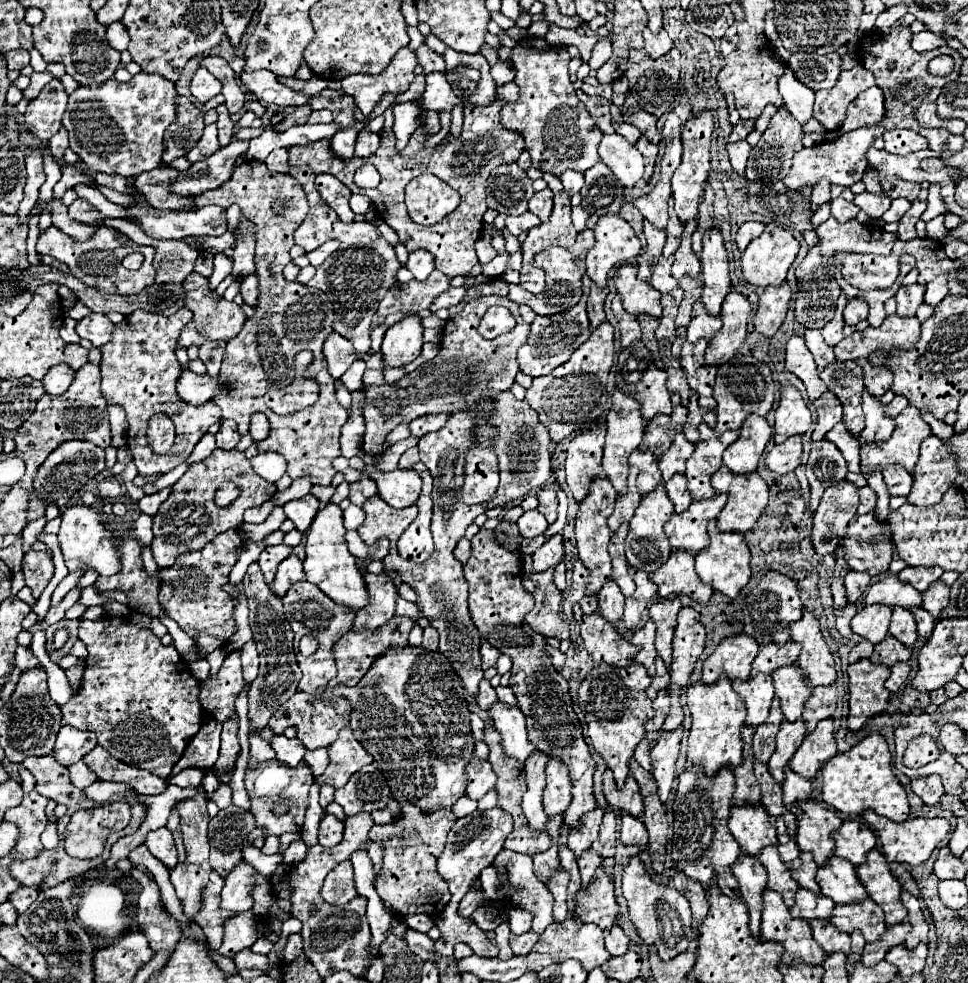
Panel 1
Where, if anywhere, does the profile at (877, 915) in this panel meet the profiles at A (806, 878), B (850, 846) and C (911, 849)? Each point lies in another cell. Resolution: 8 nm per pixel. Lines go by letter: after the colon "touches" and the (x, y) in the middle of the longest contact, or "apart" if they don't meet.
A: apart
B: apart
C: apart

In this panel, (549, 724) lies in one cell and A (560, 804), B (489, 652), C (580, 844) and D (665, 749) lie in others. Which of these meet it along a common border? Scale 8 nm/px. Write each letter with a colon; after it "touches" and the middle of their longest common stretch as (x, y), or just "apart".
A: touches (569, 780)
B: touches (492, 645)
C: touches (584, 817)
D: apart

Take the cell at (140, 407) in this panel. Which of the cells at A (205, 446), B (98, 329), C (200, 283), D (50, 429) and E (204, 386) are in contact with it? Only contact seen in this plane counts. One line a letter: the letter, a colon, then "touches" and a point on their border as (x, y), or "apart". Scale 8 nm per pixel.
A: touches (196, 444)
B: touches (110, 338)
C: touches (185, 325)
D: touches (100, 386)
E: touches (184, 400)

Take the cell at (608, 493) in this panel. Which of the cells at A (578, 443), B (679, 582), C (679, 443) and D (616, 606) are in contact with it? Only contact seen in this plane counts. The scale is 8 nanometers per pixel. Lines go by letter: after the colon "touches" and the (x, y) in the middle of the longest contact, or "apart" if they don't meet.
A: touches (590, 486)
B: apart
C: apart
D: touches (603, 585)

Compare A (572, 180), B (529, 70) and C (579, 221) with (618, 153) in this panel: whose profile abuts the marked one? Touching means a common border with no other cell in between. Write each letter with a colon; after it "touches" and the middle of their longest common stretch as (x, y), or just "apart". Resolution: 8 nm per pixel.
A: apart
B: touches (598, 146)
C: apart

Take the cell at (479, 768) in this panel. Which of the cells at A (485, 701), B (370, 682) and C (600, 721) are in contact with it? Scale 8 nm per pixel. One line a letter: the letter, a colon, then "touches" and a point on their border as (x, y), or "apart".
A: apart
B: touches (466, 775)
C: apart

